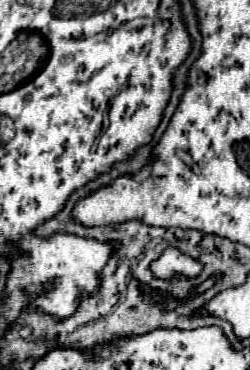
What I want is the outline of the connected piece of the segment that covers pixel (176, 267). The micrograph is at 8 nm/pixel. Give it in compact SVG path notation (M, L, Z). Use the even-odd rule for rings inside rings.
M167 247L163 251L163 255L155 261L151 261L149 269L153 271L153 275L157 279L175 279L175 277L199 277L201 271L203 271L203 265L199 261L195 261L193 257L181 253L179 249L175 247Z

